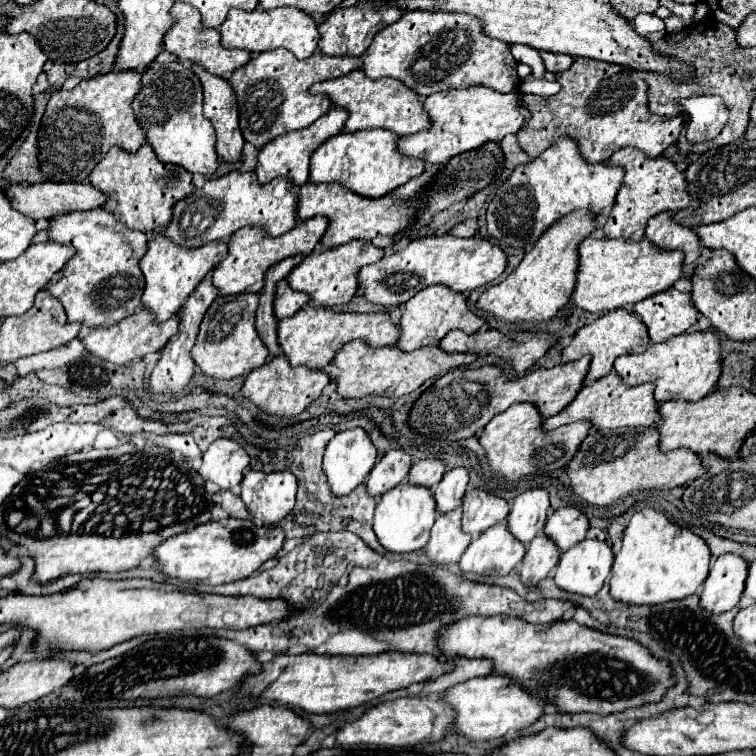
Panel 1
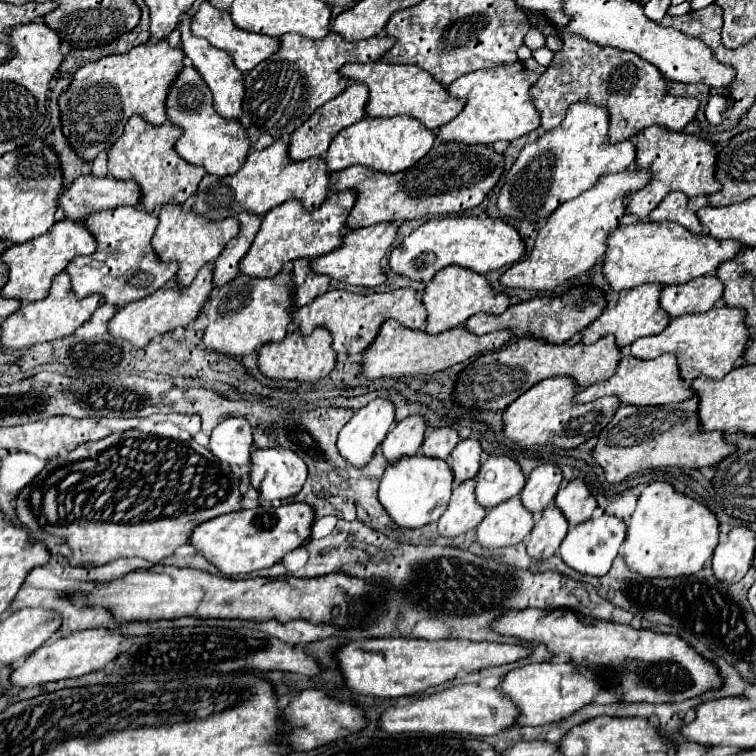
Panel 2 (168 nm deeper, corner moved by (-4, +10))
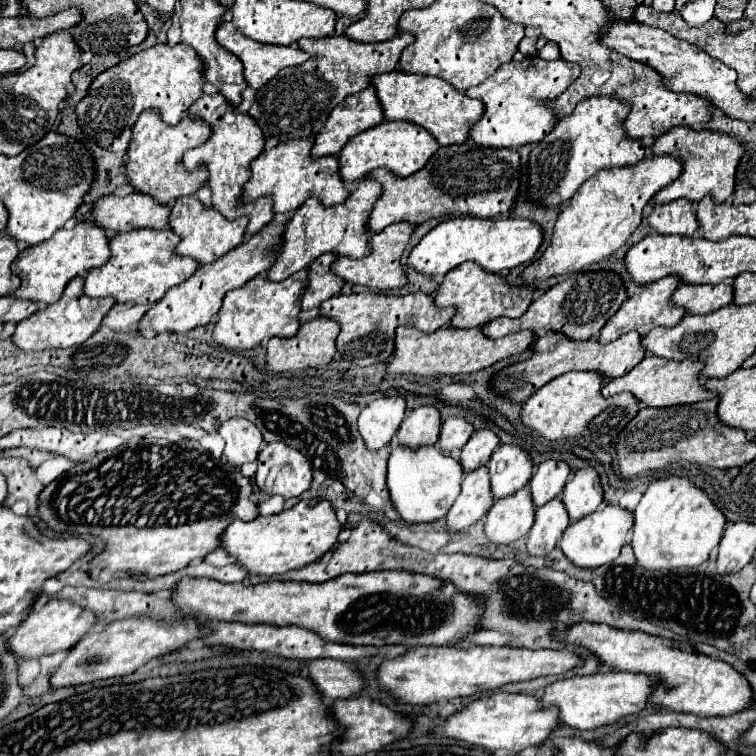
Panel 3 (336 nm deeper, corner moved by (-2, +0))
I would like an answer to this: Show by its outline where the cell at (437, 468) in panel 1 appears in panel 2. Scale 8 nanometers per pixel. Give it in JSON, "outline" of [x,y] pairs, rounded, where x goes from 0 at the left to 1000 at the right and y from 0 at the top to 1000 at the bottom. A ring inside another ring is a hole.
{"outline":[[[577,566],[558,587],[558,601],[569,606],[585,606],[590,608],[601,590],[608,585],[608,577],[601,566]]]}

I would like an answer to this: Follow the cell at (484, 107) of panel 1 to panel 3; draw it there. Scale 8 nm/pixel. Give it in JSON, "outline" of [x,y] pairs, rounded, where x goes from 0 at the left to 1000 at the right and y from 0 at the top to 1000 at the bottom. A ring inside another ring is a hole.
{"outline":[[[693,77],[690,82],[672,82],[664,90],[659,90],[646,106],[640,106],[632,114],[624,114],[616,119],[616,127],[622,130],[632,130],[640,138],[640,151],[635,156],[632,164],[627,164],[619,175],[619,185],[624,185],[632,193],[643,193],[643,196],[685,196],[690,190],[701,190],[701,188],[714,188],[720,185],[720,180],[733,169],[735,156],[733,148],[714,138],[714,130],[735,130],[738,124],[743,124],[757,106],[762,106],[767,98],[767,87],[759,82],[749,82],[749,79],[733,79],[733,82],[722,82],[717,77]]]}

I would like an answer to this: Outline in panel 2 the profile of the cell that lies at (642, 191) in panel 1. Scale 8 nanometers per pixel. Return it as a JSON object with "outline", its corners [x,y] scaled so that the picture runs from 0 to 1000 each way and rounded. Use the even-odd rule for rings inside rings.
{"outline":[[[862,167],[844,177],[847,188],[841,190],[841,222],[862,228],[862,241],[839,254],[831,257],[831,283],[844,286],[847,291],[854,291],[857,283],[870,272],[870,267],[884,257],[886,251],[899,251],[910,259],[926,259],[926,257],[944,257],[952,251],[952,243],[947,241],[947,204],[950,196],[939,185],[923,183],[918,177],[905,175],[889,175],[878,167]]]}

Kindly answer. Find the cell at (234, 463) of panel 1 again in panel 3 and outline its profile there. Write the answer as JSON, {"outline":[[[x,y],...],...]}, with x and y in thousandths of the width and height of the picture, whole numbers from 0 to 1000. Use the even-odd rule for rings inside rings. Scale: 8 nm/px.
{"outline":[[[299,556],[288,574],[296,579],[296,603],[304,616],[317,619],[325,611],[339,608],[347,574],[331,556]]]}

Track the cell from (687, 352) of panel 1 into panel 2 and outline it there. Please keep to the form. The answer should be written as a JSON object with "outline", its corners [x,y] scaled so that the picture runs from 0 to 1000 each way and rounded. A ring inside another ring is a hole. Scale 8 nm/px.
{"outline":[[[950,405],[929,415],[902,415],[897,421],[889,421],[884,434],[876,437],[873,442],[854,444],[836,452],[833,463],[836,471],[849,476],[868,474],[881,466],[892,468],[897,474],[905,503],[918,503],[923,497],[952,503],[971,487],[971,479],[987,463],[987,452],[992,442],[984,418],[987,418],[984,407],[968,407],[968,405]]]}

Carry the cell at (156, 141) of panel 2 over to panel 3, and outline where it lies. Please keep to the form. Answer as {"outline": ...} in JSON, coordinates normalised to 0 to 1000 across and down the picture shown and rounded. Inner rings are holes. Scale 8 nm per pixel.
{"outline":[[[188,148],[175,167],[175,183],[167,201],[169,212],[164,222],[169,241],[177,246],[177,251],[201,259],[214,272],[222,272],[238,259],[259,257],[275,241],[275,228],[272,222],[259,222],[254,228],[246,225],[241,217],[241,204],[257,193],[265,193],[275,180],[278,169],[265,159],[243,156],[233,167],[222,167],[209,159],[209,148]]]}

